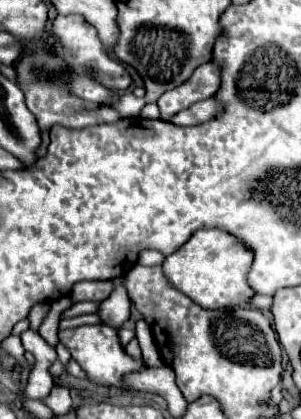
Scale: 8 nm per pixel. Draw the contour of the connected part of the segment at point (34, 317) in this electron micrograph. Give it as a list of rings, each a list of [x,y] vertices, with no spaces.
[[[37,303],[31,307],[31,311],[29,311],[29,321],[31,321],[31,327],[33,329],[39,329],[39,325],[41,325],[41,321],[43,321],[43,317],[47,315],[47,311],[49,311],[49,303]]]

